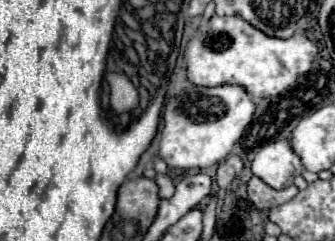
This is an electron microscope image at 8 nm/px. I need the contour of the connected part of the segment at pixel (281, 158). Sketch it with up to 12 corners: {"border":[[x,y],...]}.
{"border":[[288,140],[260,148],[252,172],[282,190],[302,172]]}

